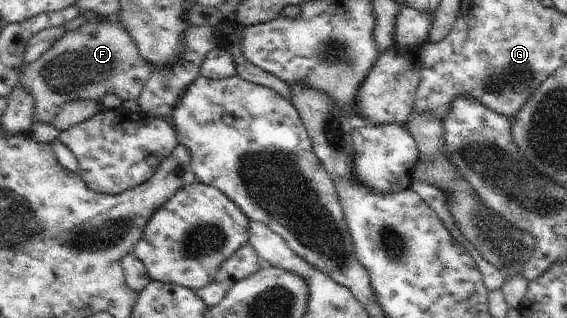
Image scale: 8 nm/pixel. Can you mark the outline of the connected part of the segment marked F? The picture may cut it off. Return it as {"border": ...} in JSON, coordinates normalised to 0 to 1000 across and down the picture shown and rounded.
{"border":[[[201,57],[175,72],[148,72],[132,94],[116,101],[106,126],[101,126],[78,170],[72,170],[71,182],[39,208],[30,264],[56,299],[60,403],[60,393],[95,396],[95,374],[102,365],[111,327],[131,311],[173,318],[194,289],[201,292],[215,321],[240,318],[266,242],[266,226],[268,204],[252,195],[240,135],[231,123],[226,97],[220,97],[219,85]]]}

